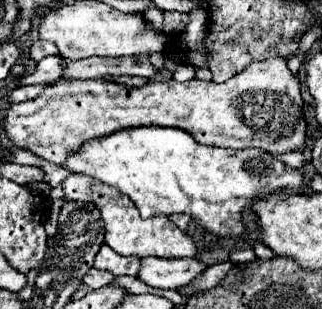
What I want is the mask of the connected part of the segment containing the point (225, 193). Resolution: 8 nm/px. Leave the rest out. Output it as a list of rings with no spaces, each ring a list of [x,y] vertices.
[[[159,126],[119,130],[107,138],[85,142],[63,162],[63,168],[117,186],[133,200],[143,218],[183,212],[217,236],[243,234],[241,210],[251,200],[265,198],[279,188],[297,188],[303,184],[303,174],[297,168],[275,160],[269,152],[259,148],[211,148],[195,142],[185,130]]]

